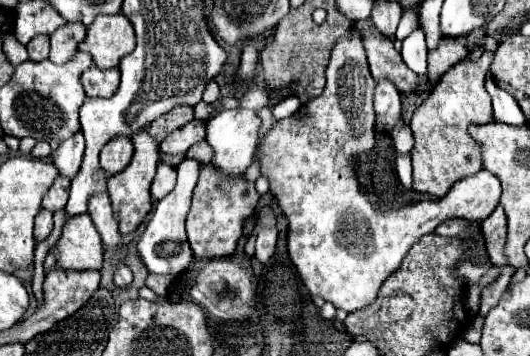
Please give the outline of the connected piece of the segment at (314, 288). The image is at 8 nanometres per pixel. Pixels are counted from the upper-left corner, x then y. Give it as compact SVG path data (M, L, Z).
M356 27L348 29L346 35L342 35L332 47L330 63L326 69L326 87L322 95L304 103L296 115L278 121L274 129L268 131L260 147L262 175L268 177L270 191L288 217L287 249L294 267L298 269L306 289L312 295L322 297L346 313L354 313L356 309L364 309L374 303L378 289L400 267L408 249L422 235L432 233L438 223L450 217L480 223L496 209L500 201L500 181L490 171L480 169L478 173L456 181L448 195L438 201L416 201L400 209L384 213L376 211L360 193L354 167L350 167L350 159L354 159L354 155L374 149L374 85L376 81L370 75L360 33Z

